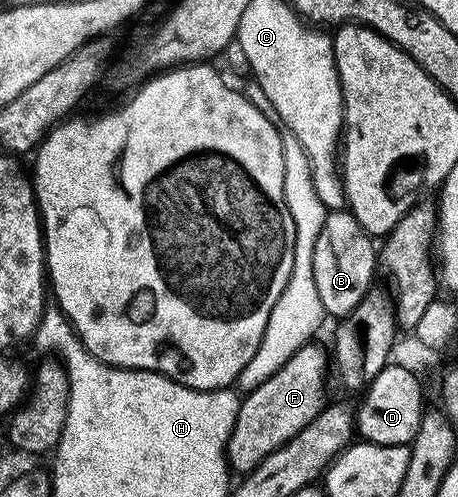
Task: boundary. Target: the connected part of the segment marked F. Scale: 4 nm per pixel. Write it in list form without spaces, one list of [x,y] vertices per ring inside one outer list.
[[[314,344],[302,345],[300,351],[296,351],[296,355],[292,355],[292,359],[288,359],[288,363],[284,363],[284,367],[280,367],[280,371],[276,371],[276,375],[272,375],[272,379],[264,379],[264,383],[260,383],[260,387],[249,390],[241,398],[236,423],[232,427],[226,444],[226,460],[235,474],[251,473],[265,457],[272,455],[272,451],[284,447],[284,443],[288,443],[288,439],[292,439],[304,427],[308,427],[308,423],[312,423],[312,419],[316,419],[316,415],[324,408],[324,402],[327,400],[325,397],[328,353],[327,350],[325,353],[320,346]]]

